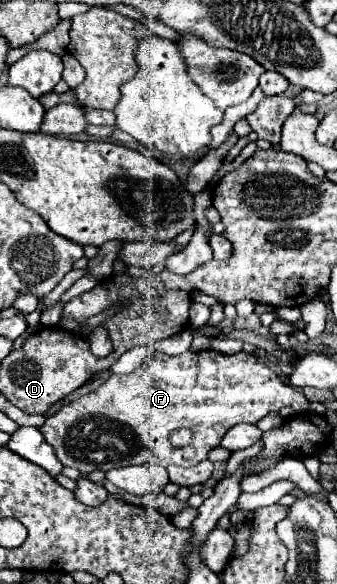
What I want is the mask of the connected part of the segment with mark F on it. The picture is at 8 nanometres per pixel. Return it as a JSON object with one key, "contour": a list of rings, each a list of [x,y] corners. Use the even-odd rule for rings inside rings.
{"contour":[[[188,350],[178,356],[152,352],[134,372],[110,376],[98,390],[74,400],[68,406],[62,406],[60,412],[46,418],[46,422],[40,426],[40,432],[54,448],[58,460],[64,466],[78,468],[82,474],[90,474],[94,470],[108,472],[112,468],[144,462],[160,466],[196,466],[198,462],[208,458],[210,450],[220,446],[220,440],[224,438],[224,432],[228,432],[228,428],[242,422],[256,424],[268,412],[278,412],[286,406],[292,406],[296,412],[306,412],[310,402],[306,400],[302,390],[286,386],[256,356],[250,356],[246,352],[228,356],[214,350]],[[182,428],[192,432],[192,442],[186,446],[174,446],[170,442],[170,434]]]}

